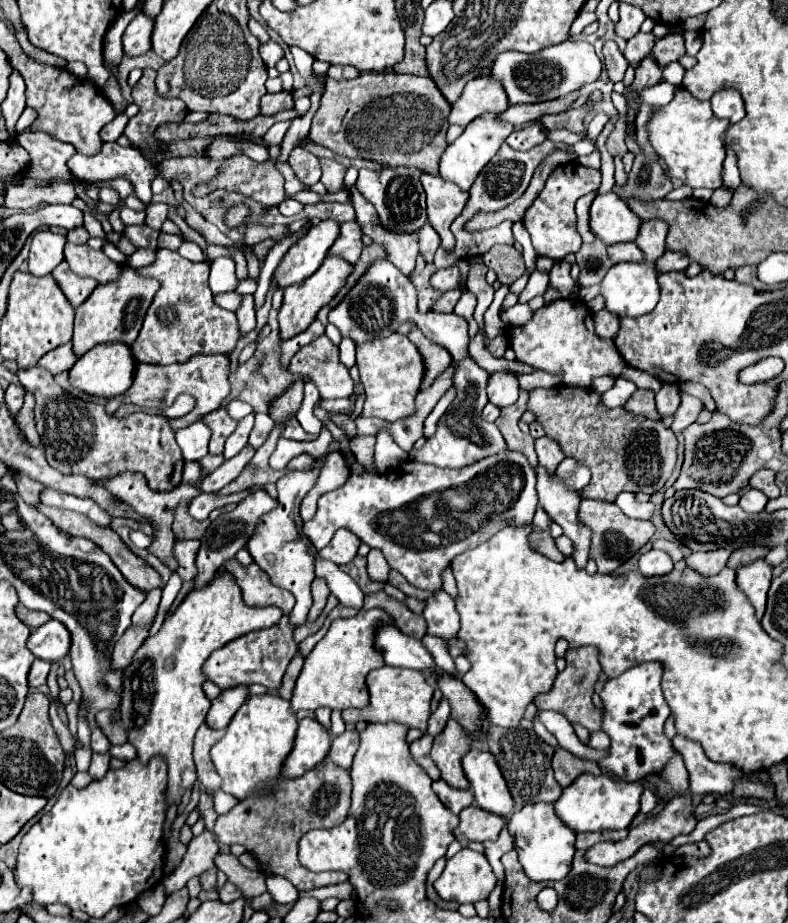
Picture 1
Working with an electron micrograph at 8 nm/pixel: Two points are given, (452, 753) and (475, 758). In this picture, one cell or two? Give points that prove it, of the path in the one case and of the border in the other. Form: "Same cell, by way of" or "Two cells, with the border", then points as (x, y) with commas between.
Two cells, with the border (469, 789), (470, 784), (462, 769), (461, 762), (464, 755), (475, 744)

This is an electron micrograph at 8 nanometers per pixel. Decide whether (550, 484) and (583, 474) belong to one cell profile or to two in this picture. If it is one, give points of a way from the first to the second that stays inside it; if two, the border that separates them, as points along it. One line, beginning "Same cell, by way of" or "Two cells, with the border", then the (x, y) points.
Two cells, with the border (554, 473), (561, 480), (563, 480), (565, 486), (567, 486), (569, 490), (579, 492)

